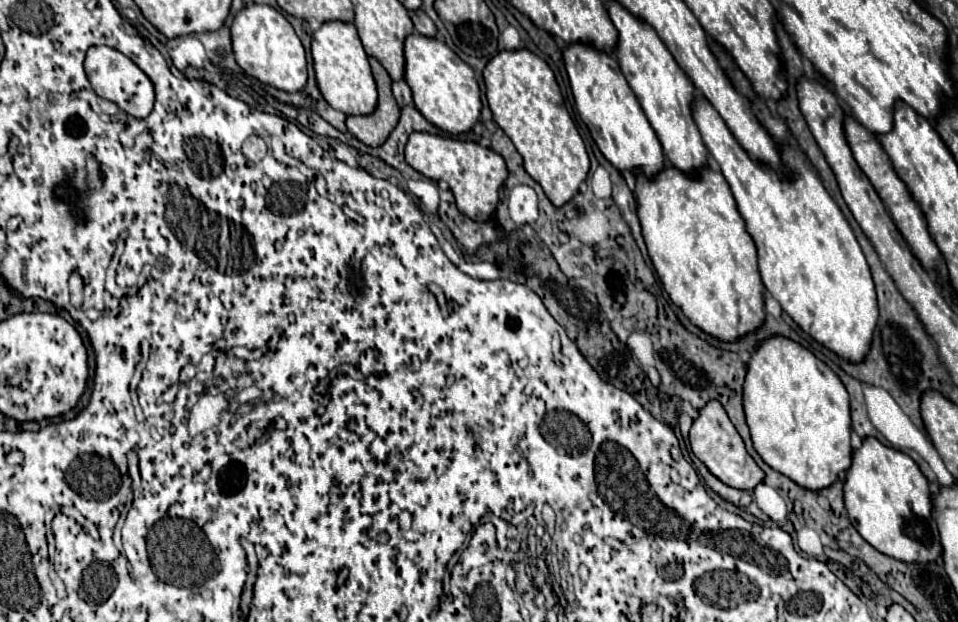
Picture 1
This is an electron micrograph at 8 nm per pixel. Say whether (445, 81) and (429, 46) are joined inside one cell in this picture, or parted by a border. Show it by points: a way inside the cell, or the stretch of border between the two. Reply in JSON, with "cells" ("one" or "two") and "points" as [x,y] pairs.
{"cells":"one","points":[[435,78]]}

